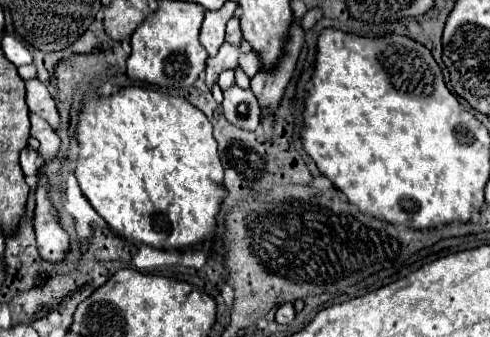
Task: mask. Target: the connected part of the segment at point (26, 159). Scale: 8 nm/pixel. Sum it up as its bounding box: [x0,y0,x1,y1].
[21,148,39,174]

